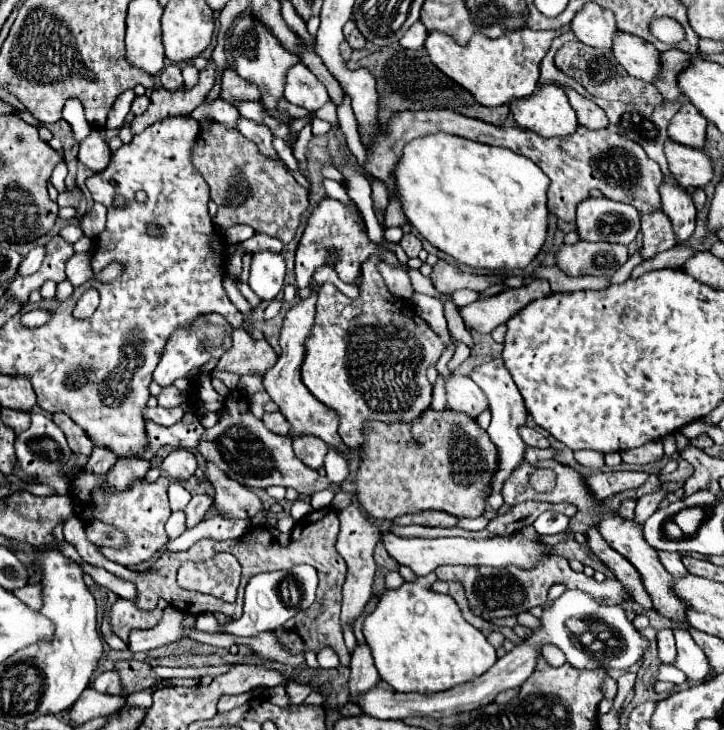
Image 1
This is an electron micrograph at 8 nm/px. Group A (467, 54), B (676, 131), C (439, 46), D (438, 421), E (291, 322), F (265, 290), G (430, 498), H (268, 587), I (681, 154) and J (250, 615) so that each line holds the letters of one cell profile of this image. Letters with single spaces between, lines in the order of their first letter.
A C
B
D G
E
F
H J
I

